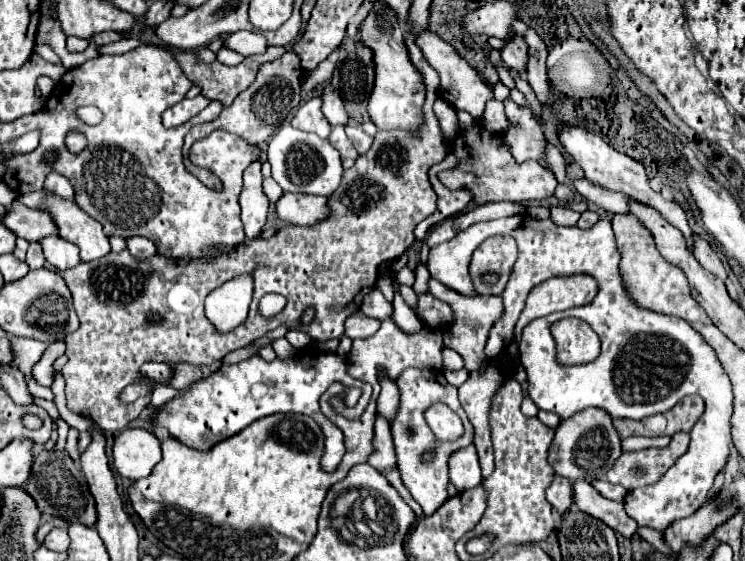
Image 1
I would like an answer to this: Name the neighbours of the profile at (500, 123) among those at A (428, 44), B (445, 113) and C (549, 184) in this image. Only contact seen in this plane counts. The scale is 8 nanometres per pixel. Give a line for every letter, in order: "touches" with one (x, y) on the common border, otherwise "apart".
A: touches (485, 105)
B: apart
C: touches (490, 128)

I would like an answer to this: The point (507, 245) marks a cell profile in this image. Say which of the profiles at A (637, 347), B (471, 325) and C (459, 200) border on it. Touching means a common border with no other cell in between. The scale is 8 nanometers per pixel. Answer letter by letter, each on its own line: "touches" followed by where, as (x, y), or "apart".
A: touches (511, 269)
B: touches (486, 295)
C: apart

